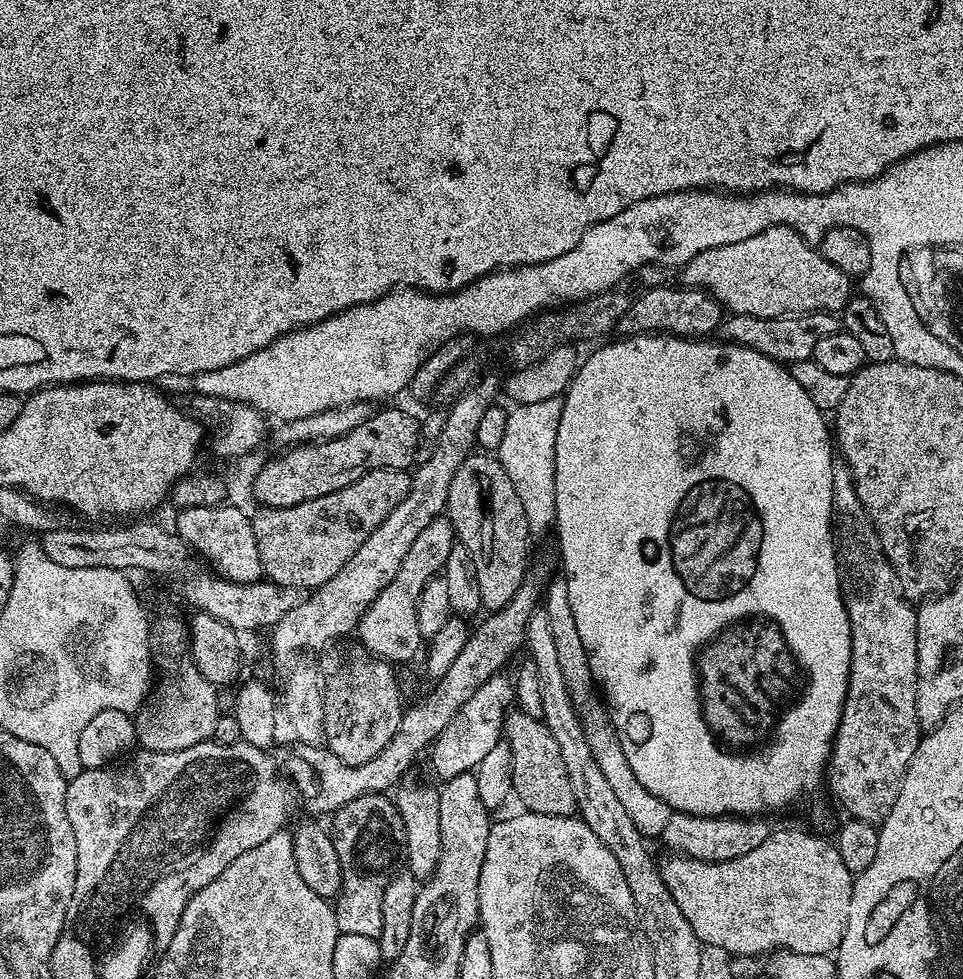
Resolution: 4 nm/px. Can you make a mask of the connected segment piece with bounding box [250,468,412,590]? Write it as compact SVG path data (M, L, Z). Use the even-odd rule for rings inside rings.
M376 468L342 490L320 495L308 502L298 503L297 506L259 507L256 510L258 512L254 512L250 519L264 576L281 588L314 590L324 585L354 556L355 550L389 516L390 510L394 510L394 506L402 502L411 485L412 478L407 471L399 468Z

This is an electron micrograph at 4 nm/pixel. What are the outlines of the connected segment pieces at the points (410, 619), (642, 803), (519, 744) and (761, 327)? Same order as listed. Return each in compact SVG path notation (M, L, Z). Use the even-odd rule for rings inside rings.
M447 518L430 522L430 526L420 531L417 540L410 545L410 554L402 558L396 579L386 586L386 590L382 590L382 594L378 594L378 598L374 598L358 625L359 643L373 656L401 666L416 655L421 655L422 637L418 630L416 603L432 577L443 573L450 550L457 542L454 526Z
M556 578L549 583L548 591L542 601L542 611L550 622L550 635L554 638L554 647L558 653L558 662L562 665L562 678L566 678L566 686L572 691L572 701L576 703L576 711L584 724L586 742L590 744L590 754L594 754L594 762L598 762L606 783L614 789L618 802L630 814L630 822L638 826L645 838L659 838L662 830L666 830L666 822L672 817L672 807L662 798L650 794L638 778L634 778L634 770L630 770L630 762L626 762L626 754L622 754L622 742L618 742L618 734L612 725L612 718L605 701L592 693L594 681L590 662L586 658L586 646L582 646L582 637L578 635L578 625L574 622L574 610L570 607L570 594L563 578Z
M519 710L513 711L504 722L503 739L508 742L513 756L512 790L515 799L520 799L523 807L530 812L551 816L573 815L576 803L570 777L566 775L566 762L562 762L558 742L554 742L554 734L550 734L543 719L528 716Z
M807 312L801 316L782 318L754 318L750 314L732 314L720 321L718 336L721 341L758 350L758 354L790 366L794 362L812 359L814 346L818 346L820 339L826 338L826 334L841 331L841 328L841 321L830 312Z

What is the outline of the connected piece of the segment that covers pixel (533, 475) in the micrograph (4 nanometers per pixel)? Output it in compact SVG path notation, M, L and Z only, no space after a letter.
M559 396L544 400L520 402L509 411L506 434L498 459L506 478L514 482L514 491L522 501L522 511L526 514L529 533L540 536L551 529L556 521L556 495L554 494L554 474L556 473L556 431L558 418L562 418L563 399Z

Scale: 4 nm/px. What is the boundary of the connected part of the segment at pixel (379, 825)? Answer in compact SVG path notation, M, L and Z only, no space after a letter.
M382 792L362 794L331 817L330 833L341 862L341 888L334 900L337 933L362 934L366 938L382 934L382 894L397 875L396 863L401 863L405 855L406 842L402 814L388 799Z

